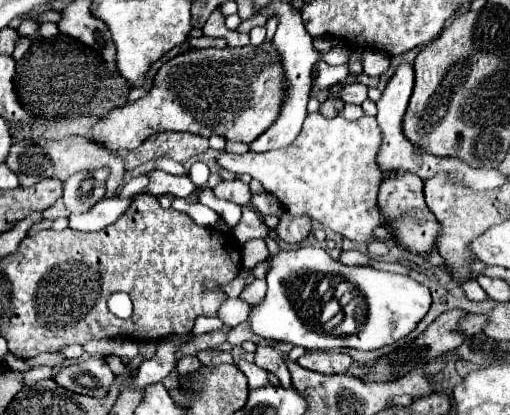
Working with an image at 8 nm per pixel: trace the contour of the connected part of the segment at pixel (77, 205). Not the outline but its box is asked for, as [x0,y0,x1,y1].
[64,166,108,212]

